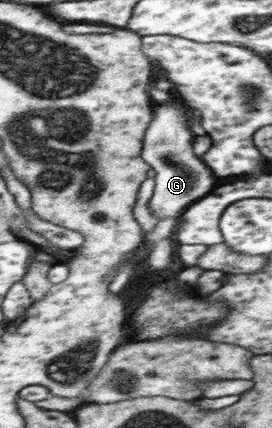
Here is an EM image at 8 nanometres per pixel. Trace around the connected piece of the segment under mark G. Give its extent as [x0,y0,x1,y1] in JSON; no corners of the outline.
[145,97,217,220]

